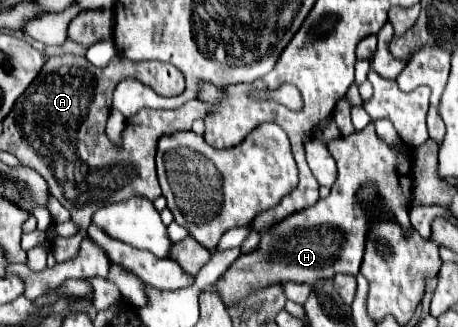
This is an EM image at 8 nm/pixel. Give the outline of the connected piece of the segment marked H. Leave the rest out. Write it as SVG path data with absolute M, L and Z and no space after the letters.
M369 123L359 133L331 139L327 149L335 157L339 169L339 177L333 183L329 197L319 199L313 207L287 215L285 219L265 227L259 233L259 247L234 261L221 281L217 281L217 287L213 287L213 291L227 307L237 305L245 297L271 287L277 281L313 283L337 273L357 275L371 217L365 213L365 209L359 209L355 193L367 181L379 185L379 189L385 193L385 209L391 209L397 221L401 221L403 227L409 227L409 197L413 193L413 149L407 143L399 141L389 145L377 135L375 125Z

